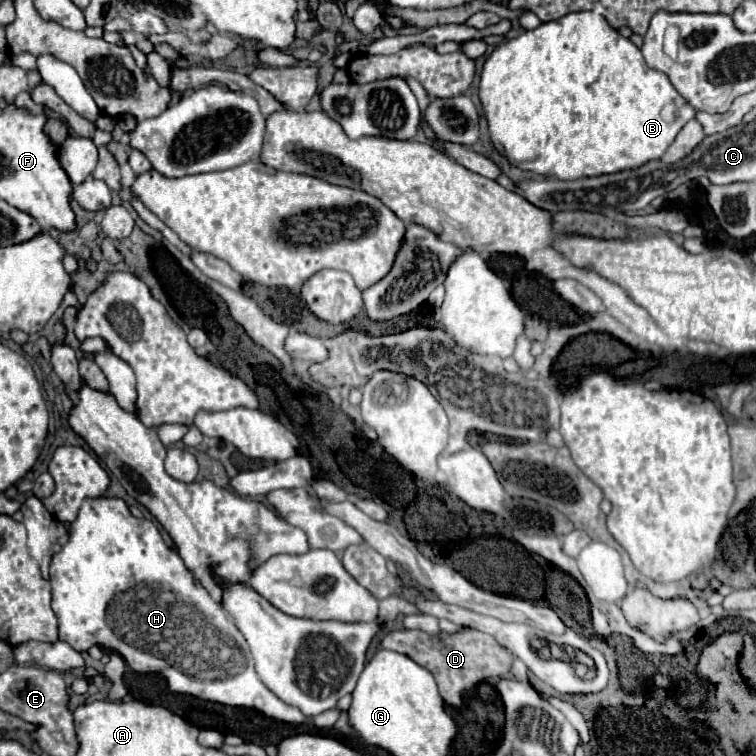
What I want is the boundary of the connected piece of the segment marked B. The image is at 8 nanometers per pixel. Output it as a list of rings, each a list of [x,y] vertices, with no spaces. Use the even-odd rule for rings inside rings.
[[[597,11],[569,13],[557,21],[541,23],[537,29],[525,31],[515,39],[503,41],[499,47],[495,47],[495,51],[487,57],[483,65],[478,94],[487,123],[489,123],[490,140],[495,150],[505,155],[511,161],[511,165],[519,169],[533,171],[537,175],[551,175],[557,179],[579,179],[579,177],[593,177],[593,175],[603,175],[603,173],[617,173],[617,171],[639,167],[651,159],[661,159],[661,155],[673,143],[679,129],[695,115],[695,109],[675,91],[667,75],[659,75],[657,71],[647,67],[641,55],[641,47],[633,45],[631,39],[619,35],[619,31],[615,31],[607,23],[607,19]]]

